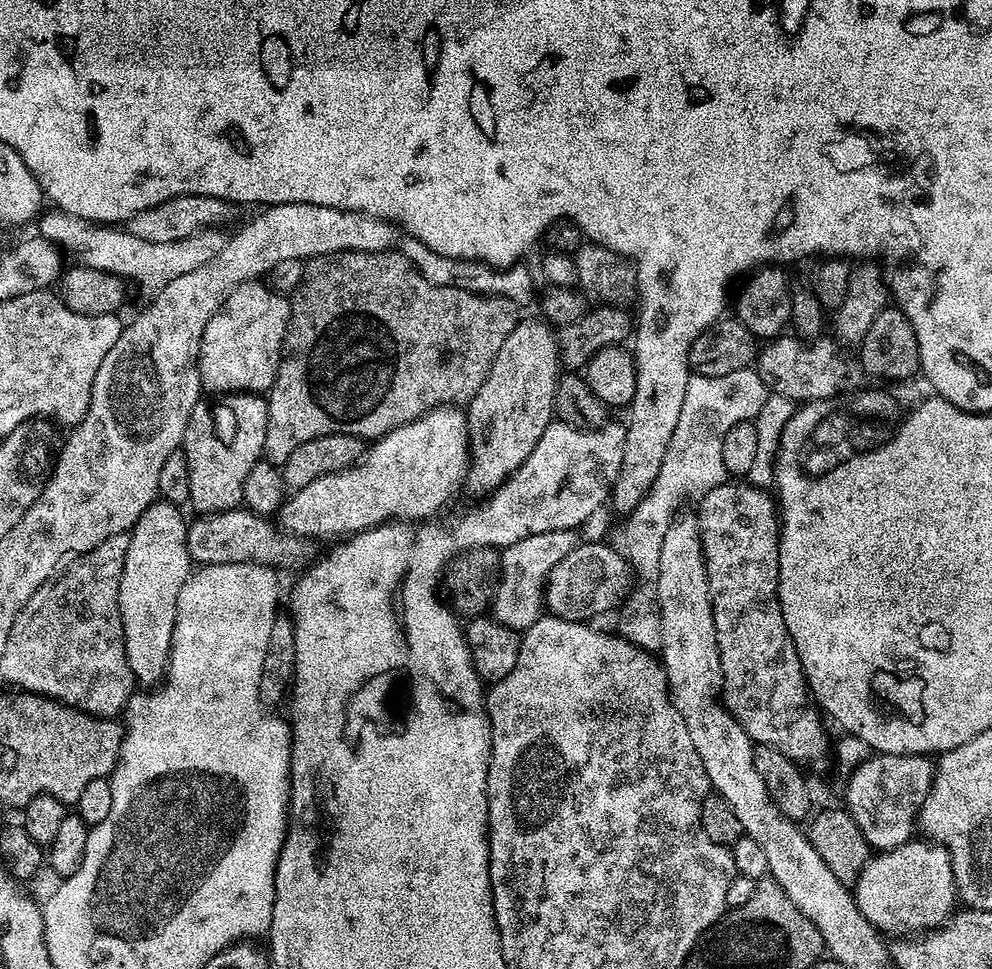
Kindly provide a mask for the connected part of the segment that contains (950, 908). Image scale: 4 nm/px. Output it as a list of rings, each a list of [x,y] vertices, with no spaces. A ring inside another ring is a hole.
[[[913,838],[902,846],[873,855],[856,880],[854,897],[858,910],[881,933],[923,934],[944,927],[958,905],[948,849],[939,842]]]

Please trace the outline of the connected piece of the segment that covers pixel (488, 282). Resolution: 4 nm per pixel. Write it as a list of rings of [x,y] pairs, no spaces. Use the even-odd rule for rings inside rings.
[[[405,235],[399,241],[398,250],[403,256],[410,258],[410,262],[414,262],[414,266],[432,284],[466,288],[470,292],[483,292],[485,296],[504,296],[514,301],[517,306],[524,306],[531,300],[533,303],[532,276],[523,268],[523,263],[517,262],[510,268],[493,268],[491,264],[483,264],[480,260],[446,258],[446,254],[438,254],[438,250],[430,250],[430,246],[410,235]]]

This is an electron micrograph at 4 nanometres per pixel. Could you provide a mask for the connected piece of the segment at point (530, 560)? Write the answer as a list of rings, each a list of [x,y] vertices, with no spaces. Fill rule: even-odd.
[[[554,530],[553,532],[543,532],[542,534],[534,534],[522,538],[518,542],[514,542],[511,546],[503,549],[502,563],[500,565],[500,585],[496,591],[496,596],[492,600],[490,609],[491,615],[502,626],[510,627],[516,633],[523,633],[525,628],[534,626],[534,622],[539,620],[545,611],[544,603],[544,586],[548,582],[548,576],[556,566],[568,554],[573,552],[578,543],[577,533],[572,530]]]

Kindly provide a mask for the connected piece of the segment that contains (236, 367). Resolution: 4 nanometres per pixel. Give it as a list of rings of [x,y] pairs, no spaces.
[[[258,279],[238,285],[214,318],[206,322],[200,347],[200,382],[205,393],[269,391],[264,385],[264,356],[280,356],[292,306],[287,295],[267,288],[264,283]]]

